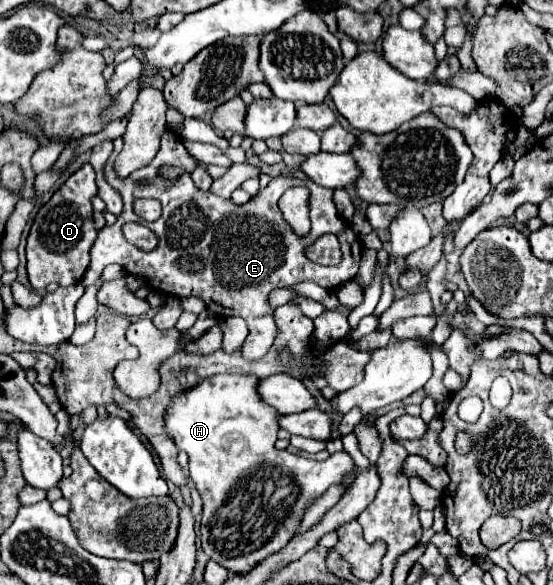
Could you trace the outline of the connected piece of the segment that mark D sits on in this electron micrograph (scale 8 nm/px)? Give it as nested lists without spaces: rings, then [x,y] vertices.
[[[84,164],[52,194],[52,198],[34,216],[26,246],[28,280],[34,290],[44,290],[50,282],[64,286],[82,280],[90,262],[90,248],[98,234],[92,220],[92,198],[96,192],[96,172],[92,164]]]

